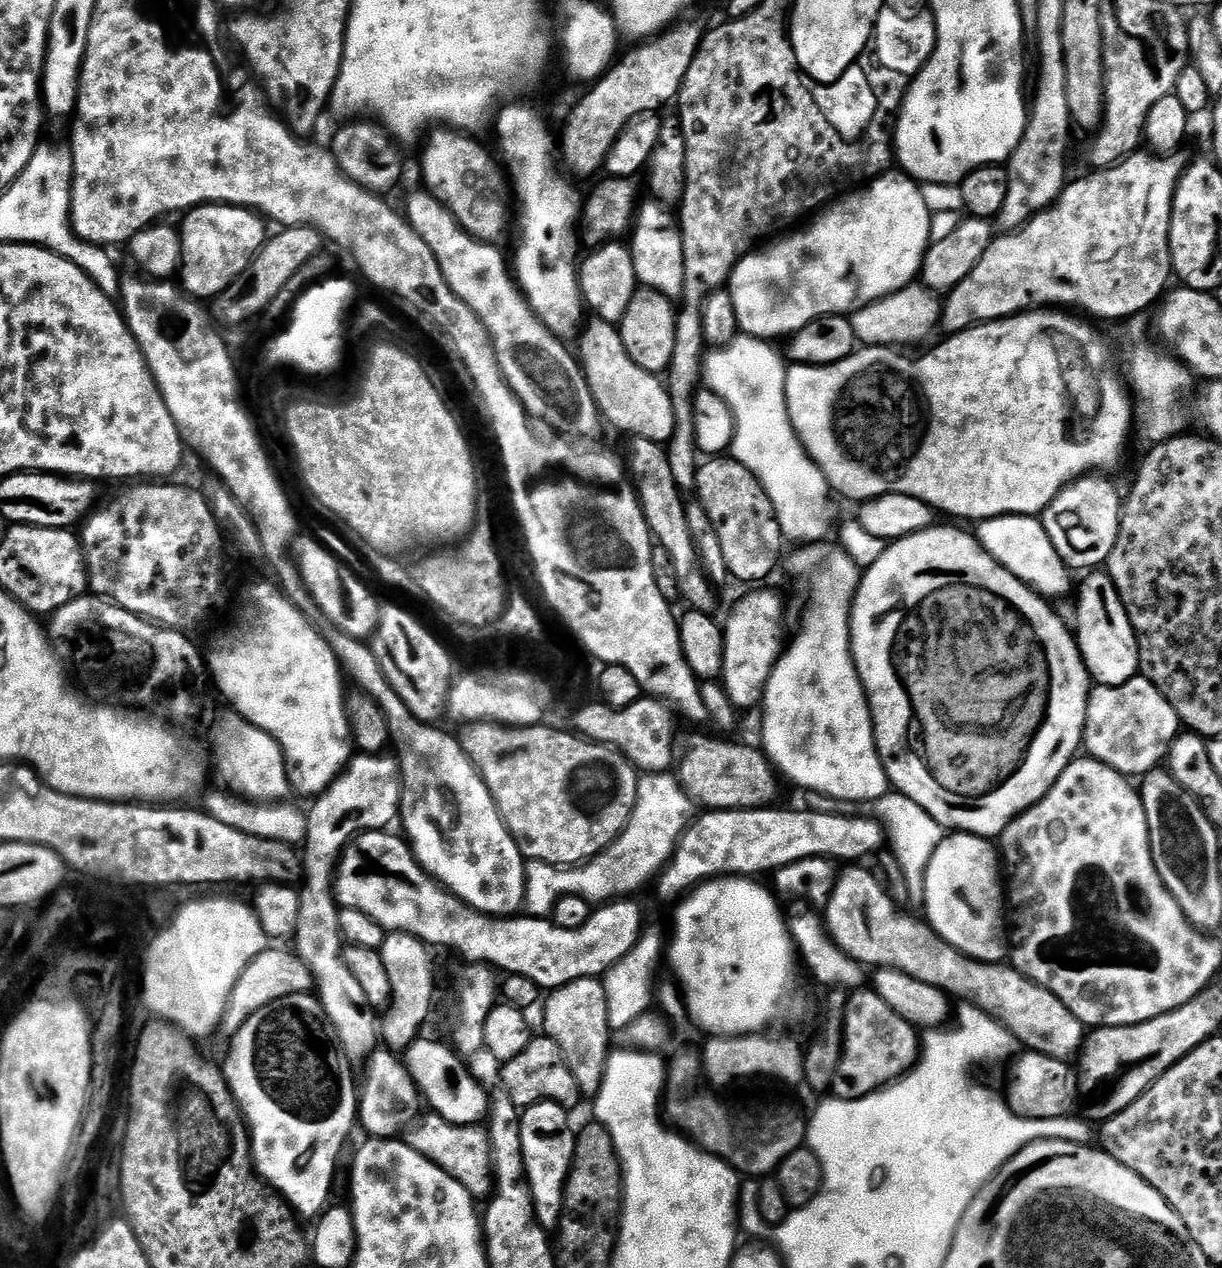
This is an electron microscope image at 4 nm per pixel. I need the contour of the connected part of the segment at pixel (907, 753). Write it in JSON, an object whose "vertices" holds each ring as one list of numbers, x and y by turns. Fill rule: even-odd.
{"vertices":[[933,526,921,532,903,536,901,540,893,540,885,548,888,549,869,568,866,568,866,571,861,575,856,598,852,601,852,657,856,663,861,685,864,687,864,692,868,697,869,710,872,712,873,736,876,739,877,753,880,755,882,766,888,772,889,785,895,791,901,792,906,798,918,802,918,806,922,806,922,810,926,810,926,814,930,814,930,818,937,820,946,830,967,832,969,836,998,838,1004,833,1006,826,1010,826,1012,820,1025,812,1027,808,1034,807,1052,789,1054,782,1062,774,1062,770,1066,770,1068,763,1081,751,1084,739,1084,723,1086,722,1086,706,1088,705,1088,693,1090,691,1088,667,1084,664,1079,646,1076,645,1075,635,1059,621,1053,605,1035,589,1023,584,1010,570,1004,569,985,550,971,531,963,532,960,528]]}

